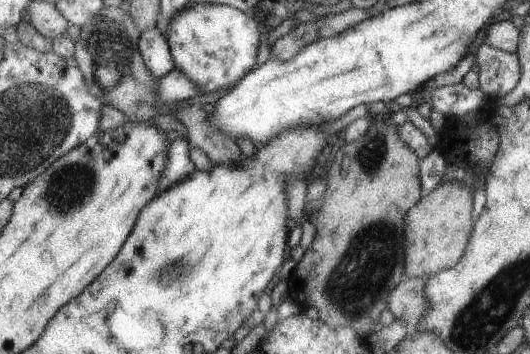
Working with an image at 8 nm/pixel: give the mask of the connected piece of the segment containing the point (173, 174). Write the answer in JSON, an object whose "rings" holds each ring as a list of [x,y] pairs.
{"rings":[[[176,133],[169,135],[169,160],[166,169],[161,175],[159,191],[169,190],[178,182],[183,182],[190,174],[193,174],[197,169],[194,161],[190,159],[191,143],[188,137],[179,137]]]}

